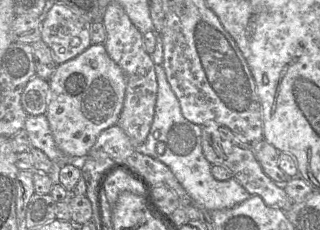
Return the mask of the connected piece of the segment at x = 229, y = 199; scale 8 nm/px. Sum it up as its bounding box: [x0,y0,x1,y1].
[135,33,250,211]

